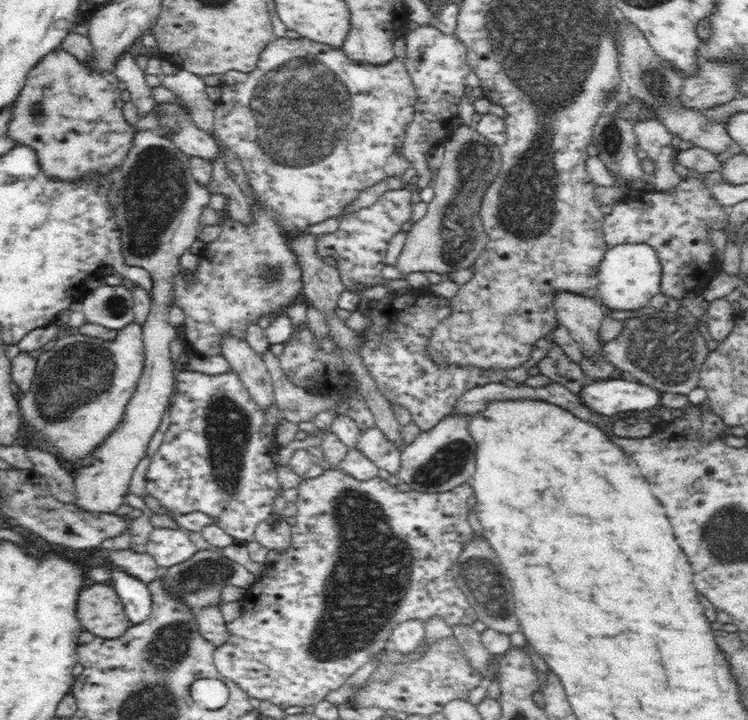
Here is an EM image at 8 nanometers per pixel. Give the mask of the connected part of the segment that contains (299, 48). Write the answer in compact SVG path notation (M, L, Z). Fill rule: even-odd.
M275 37L274 40L264 48L260 54L258 66L254 74L254 82L260 80L262 74L278 68L280 64L292 60L292 58L302 58L302 56L314 56L322 64L326 64L332 72L340 76L344 86L348 88L352 96L352 122L346 128L346 138L338 142L334 148L332 156L310 164L302 168L288 168L280 166L266 160L266 156L260 154L258 140L256 140L256 126L250 120L250 98L256 88L256 84L250 82L250 74L242 74L238 71L226 71L221 74L220 90L221 96L216 101L214 111L215 132L214 136L228 145L230 151L240 159L241 165L246 171L246 178L250 181L250 187L254 191L253 202L253 224L245 227L239 221L235 221L229 216L225 216L221 224L221 233L216 240L207 243L201 250L204 266L208 264L210 272L202 272L202 268L194 272L184 272L181 270L174 276L174 306L179 308L179 312L184 313L182 324L186 326L185 337L192 346L192 352L197 356L211 357L220 354L221 338L224 335L245 340L246 327L248 323L256 323L260 316L272 316L281 314L292 301L301 298L302 281L300 263L295 254L289 249L289 242L298 233L308 233L306 228L319 222L324 222L328 218L340 217L345 214L343 208L358 198L358 194L374 184L378 184L390 176L401 176L402 170L410 168L411 163L402 157L401 149L406 134L406 126L409 126L415 115L415 104L418 100L416 89L412 84L410 75L401 59L394 58L388 64L373 66L372 64L361 64L348 58L341 48L331 48L328 44L320 44L313 40L300 37L292 39L287 37Z

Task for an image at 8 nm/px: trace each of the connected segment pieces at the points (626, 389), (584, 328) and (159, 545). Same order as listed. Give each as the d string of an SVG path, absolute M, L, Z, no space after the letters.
M601 379L592 380L590 383L583 384L581 391L577 393L579 399L590 410L611 417L618 412L626 412L627 410L650 410L656 406L662 406L659 402L660 391L644 385L640 382L632 382L625 379Z
M558 290L553 293L552 304L559 324L580 344L583 356L601 362L603 351L598 348L596 338L608 312L598 299Z
M154 528L146 548L159 566L166 568L192 558L199 551L186 531L172 528Z

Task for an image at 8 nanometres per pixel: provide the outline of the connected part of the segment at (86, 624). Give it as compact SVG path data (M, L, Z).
M94 583L80 591L75 614L84 631L92 632L96 637L103 639L119 637L128 627L134 625L125 614L123 603L114 587L105 583Z

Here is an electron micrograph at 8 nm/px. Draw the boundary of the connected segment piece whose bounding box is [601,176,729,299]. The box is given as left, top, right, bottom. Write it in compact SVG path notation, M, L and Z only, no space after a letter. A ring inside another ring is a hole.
M686 176L669 191L640 190L628 194L621 202L614 204L610 214L603 216L601 229L605 243L609 247L618 244L649 244L655 249L656 256L660 258L662 267L660 294L672 299L683 299L688 292L700 292L704 284L708 284L708 276L712 276L712 267L717 262L716 244L712 244L708 230L723 230L729 224L726 207L718 203L712 195L708 182L694 176Z

